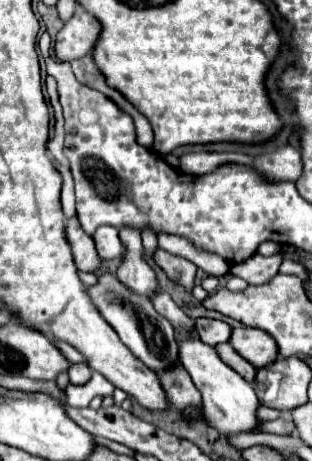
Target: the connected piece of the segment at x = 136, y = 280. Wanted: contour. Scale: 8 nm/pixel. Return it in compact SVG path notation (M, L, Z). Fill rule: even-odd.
M136 228L118 230L120 242L124 244L124 256L118 266L118 280L122 280L122 284L126 284L128 288L134 288L134 292L138 294L154 296L154 292L158 290L158 282L152 266L146 262L140 232Z

